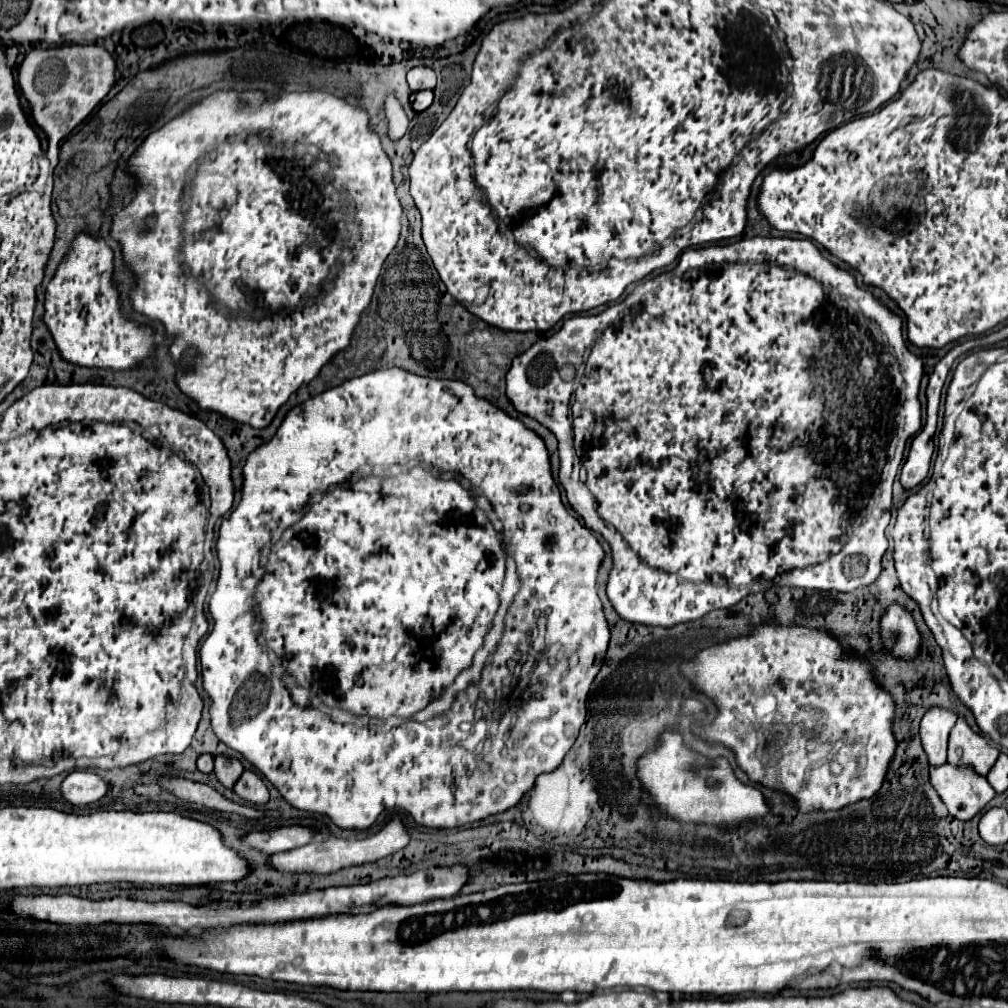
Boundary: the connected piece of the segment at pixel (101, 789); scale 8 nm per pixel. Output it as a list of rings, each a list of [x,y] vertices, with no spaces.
[[[72,771],[62,781],[62,797],[72,805],[88,805],[106,795],[106,783],[96,775],[96,771]]]

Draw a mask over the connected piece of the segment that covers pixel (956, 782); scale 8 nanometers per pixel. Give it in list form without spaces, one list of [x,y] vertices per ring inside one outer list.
[[[948,763],[930,767],[930,781],[950,815],[964,821],[978,815],[996,795],[986,777],[978,777],[972,769],[956,769]]]

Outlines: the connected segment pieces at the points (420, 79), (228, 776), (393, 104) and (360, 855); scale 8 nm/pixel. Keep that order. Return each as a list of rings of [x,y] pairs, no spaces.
[[[418,65],[408,71],[408,85],[412,91],[422,91],[422,89],[434,89],[436,87],[436,73],[430,67]]]
[[[214,757],[214,775],[218,777],[218,781],[226,787],[232,789],[234,783],[240,779],[240,775],[244,773],[244,765],[238,759],[230,759],[230,757]]]
[[[388,93],[386,95],[386,101],[384,101],[384,111],[386,111],[386,119],[390,123],[390,137],[392,139],[398,139],[406,133],[406,127],[408,127],[408,117],[400,105],[400,101],[396,99],[394,93]]]
[[[400,819],[390,821],[380,833],[366,837],[362,841],[348,841],[348,839],[328,839],[322,843],[308,843],[304,847],[286,851],[286,853],[278,853],[268,857],[268,865],[280,873],[318,873],[318,875],[328,875],[334,873],[338,869],[344,867],[352,867],[352,865],[362,865],[362,863],[370,863],[370,861],[378,861],[390,853],[400,851],[402,847],[408,845],[408,833],[404,829],[404,825],[400,823]]]

